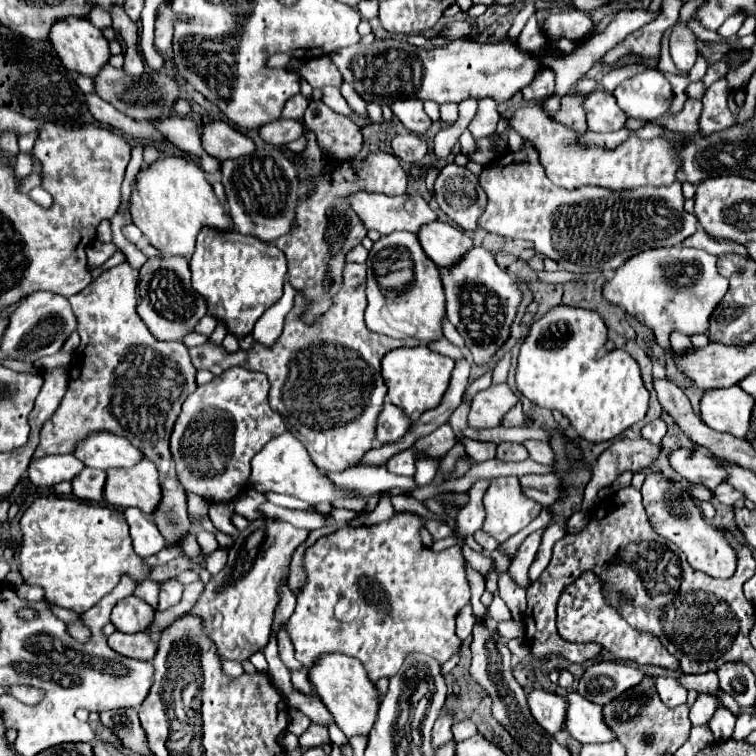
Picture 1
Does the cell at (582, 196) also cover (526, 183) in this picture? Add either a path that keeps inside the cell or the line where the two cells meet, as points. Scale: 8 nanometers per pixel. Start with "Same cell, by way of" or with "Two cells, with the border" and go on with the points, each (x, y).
Same cell, by way of (537, 192)

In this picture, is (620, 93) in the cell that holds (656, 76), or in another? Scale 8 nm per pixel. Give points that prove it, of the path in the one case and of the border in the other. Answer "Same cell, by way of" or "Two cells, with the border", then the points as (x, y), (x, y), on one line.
Same cell, by way of (634, 97), (620, 94)

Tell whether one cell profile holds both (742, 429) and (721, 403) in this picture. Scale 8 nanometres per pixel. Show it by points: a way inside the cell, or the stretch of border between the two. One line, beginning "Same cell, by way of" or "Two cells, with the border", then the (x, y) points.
Same cell, by way of (731, 415)

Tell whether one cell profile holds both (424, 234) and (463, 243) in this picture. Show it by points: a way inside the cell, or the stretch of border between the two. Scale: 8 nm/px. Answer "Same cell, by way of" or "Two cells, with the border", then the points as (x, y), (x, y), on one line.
Same cell, by way of (444, 250)

